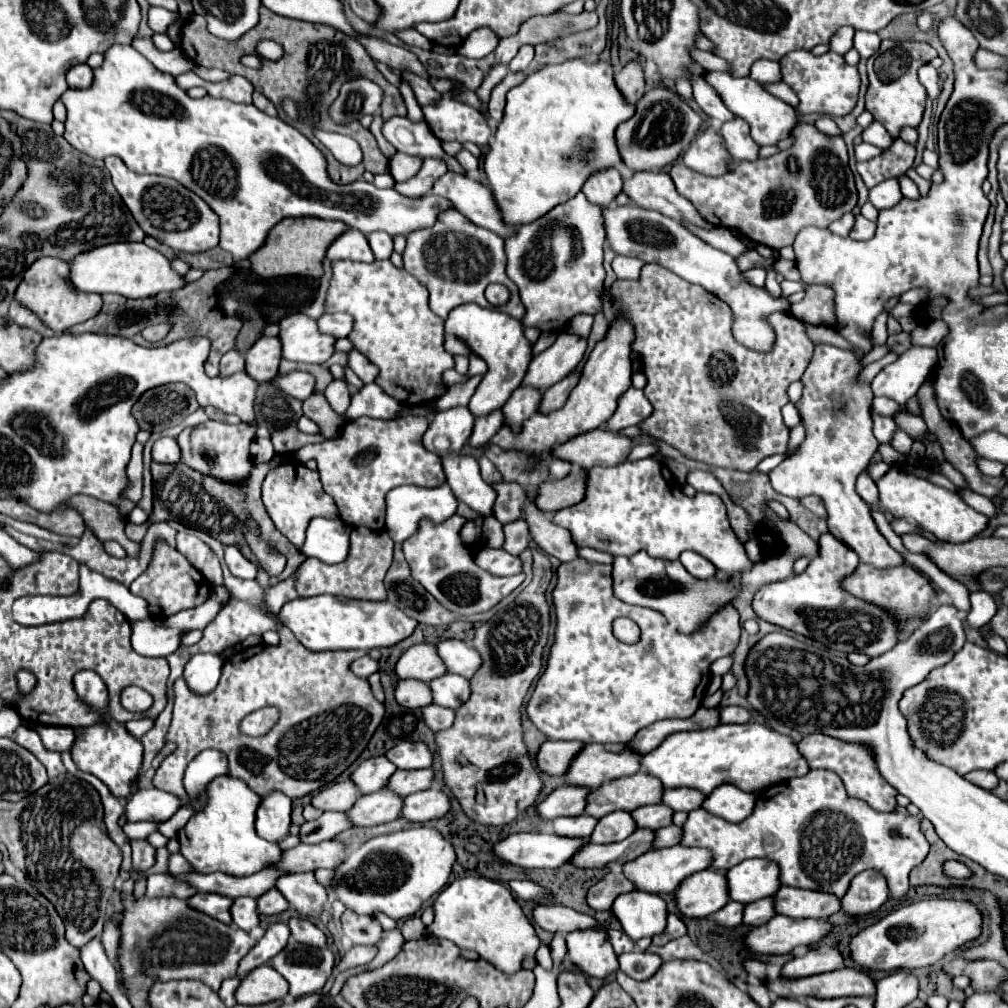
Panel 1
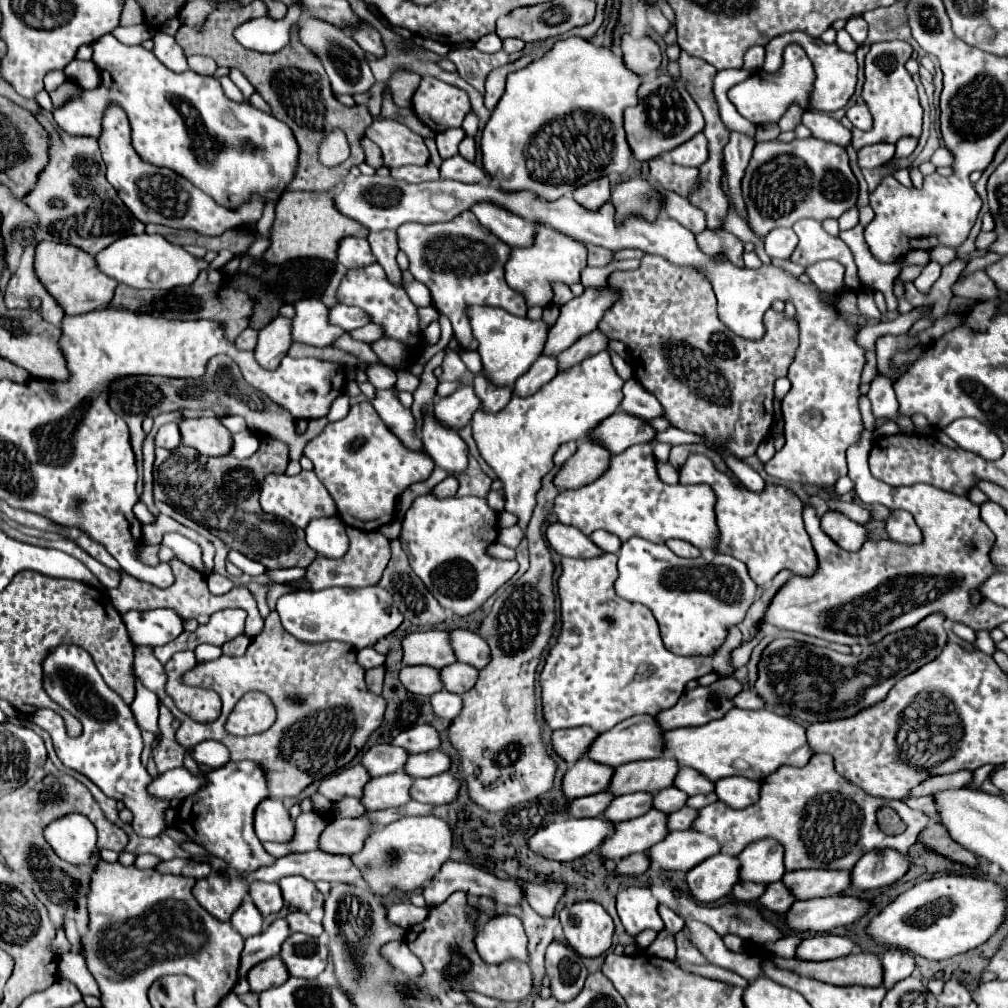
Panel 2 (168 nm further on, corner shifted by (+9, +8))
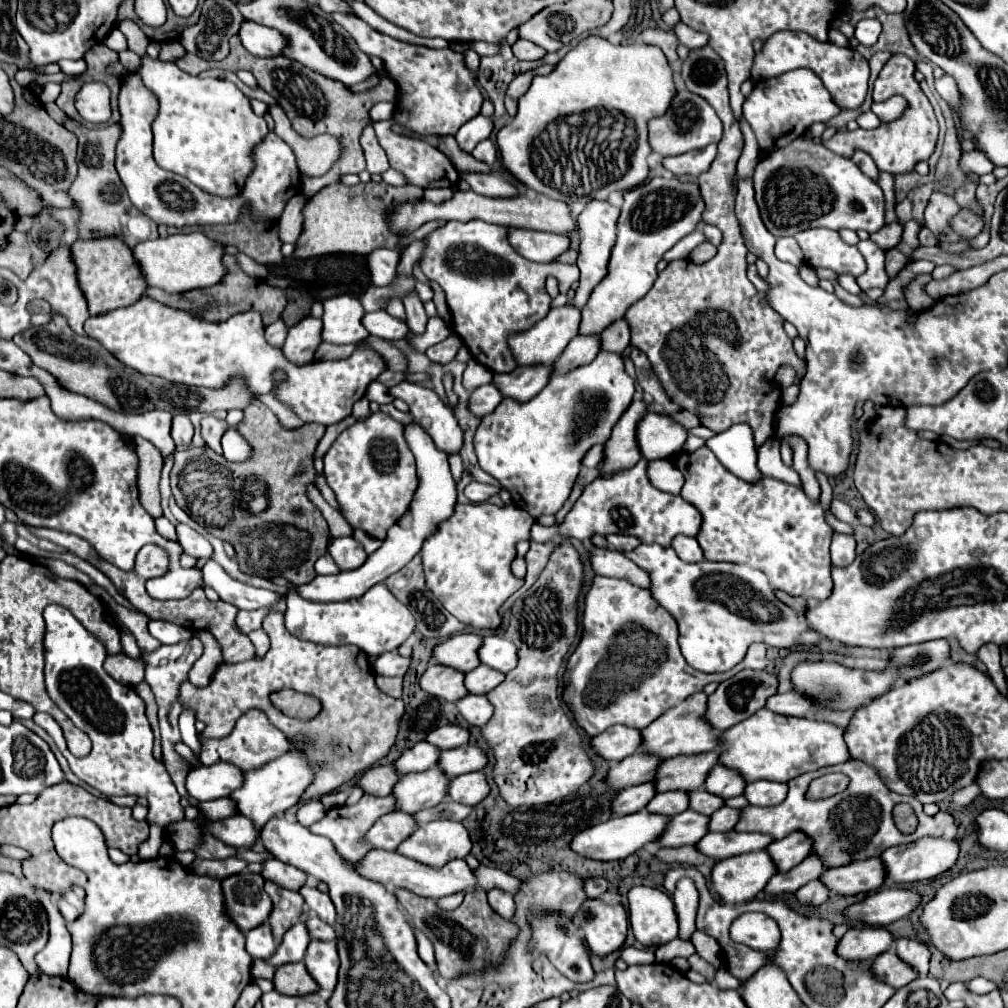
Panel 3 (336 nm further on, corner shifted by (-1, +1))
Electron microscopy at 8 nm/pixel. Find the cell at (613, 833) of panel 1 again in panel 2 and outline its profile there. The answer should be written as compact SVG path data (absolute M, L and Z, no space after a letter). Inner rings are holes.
M645 792L625 794L611 802L611 806L605 810L605 816L613 822L623 822L643 816L651 808L653 808L653 794L645 794Z

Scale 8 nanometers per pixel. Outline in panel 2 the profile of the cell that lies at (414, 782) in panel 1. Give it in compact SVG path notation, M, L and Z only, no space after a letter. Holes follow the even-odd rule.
M431 750L425 754L411 754L405 764L405 772L413 778L429 778L451 768L451 758L441 750Z

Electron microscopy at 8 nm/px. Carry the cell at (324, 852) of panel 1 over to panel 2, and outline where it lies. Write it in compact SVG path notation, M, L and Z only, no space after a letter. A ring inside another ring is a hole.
M367 814L359 818L335 818L321 834L321 850L329 854L357 854L371 832Z

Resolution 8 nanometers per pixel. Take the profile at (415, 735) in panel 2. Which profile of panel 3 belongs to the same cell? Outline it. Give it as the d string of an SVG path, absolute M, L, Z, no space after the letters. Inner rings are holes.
M445 725L445 727L433 729L431 733L425 735L425 741L435 745L441 751L463 747L463 745L467 745L467 739L469 739L469 731L459 725Z

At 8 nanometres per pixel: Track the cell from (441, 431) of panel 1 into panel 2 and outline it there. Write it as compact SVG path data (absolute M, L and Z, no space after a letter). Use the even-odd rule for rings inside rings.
M607 350L585 358L577 366L563 370L551 382L541 386L531 396L513 396L505 410L489 414L481 408L473 386L461 386L451 396L435 402L435 416L455 430L469 424L473 416L473 440L481 458L495 470L505 490L505 510L519 516L519 526L527 528L527 522L537 504L537 492L541 490L543 476L553 468L553 456L563 442L587 440L589 434L611 416L623 398L623 378L615 372Z

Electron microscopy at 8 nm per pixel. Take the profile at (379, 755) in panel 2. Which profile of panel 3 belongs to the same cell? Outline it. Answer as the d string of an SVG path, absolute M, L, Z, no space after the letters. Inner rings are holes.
M425 741L417 743L413 749L407 749L395 763L395 771L399 775L407 775L411 771L425 771L429 767L433 767L439 759L439 749L427 745Z

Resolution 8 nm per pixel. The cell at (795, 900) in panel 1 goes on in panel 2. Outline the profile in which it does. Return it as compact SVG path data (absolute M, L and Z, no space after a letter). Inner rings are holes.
M797 870L785 872L785 886L799 898L837 896L851 886L851 870Z

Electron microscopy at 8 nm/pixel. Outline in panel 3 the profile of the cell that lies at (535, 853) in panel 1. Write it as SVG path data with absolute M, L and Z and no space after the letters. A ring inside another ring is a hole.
M645 809L637 811L633 815L623 815L623 817L611 817L605 823L593 825L589 829L579 831L573 841L571 841L571 851L575 851L577 855L585 857L585 859L595 859L595 861L615 861L615 859L625 859L627 855L635 853L637 849L641 849L643 845L651 843L657 839L659 833L663 833L667 823L667 817L663 815L651 815Z

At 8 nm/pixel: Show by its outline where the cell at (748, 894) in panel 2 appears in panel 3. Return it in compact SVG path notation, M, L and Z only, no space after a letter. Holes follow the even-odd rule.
M815 857L805 859L801 865L797 865L795 869L791 869L789 873L781 873L781 875L773 875L769 879L769 883L765 885L763 893L767 895L783 895L783 893L793 893L795 889L803 887L805 883L813 881L819 877L819 873L823 873L823 865L819 865L819 861L815 861Z

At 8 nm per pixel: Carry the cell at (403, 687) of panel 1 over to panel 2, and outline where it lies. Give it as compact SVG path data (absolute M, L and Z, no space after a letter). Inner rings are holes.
M403 666L399 678L403 686L413 694L431 696L443 688L439 670L431 666Z

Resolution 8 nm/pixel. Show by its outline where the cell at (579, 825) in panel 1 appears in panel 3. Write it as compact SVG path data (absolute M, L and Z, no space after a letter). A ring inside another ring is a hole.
M651 783L627 787L611 799L611 813L629 815L629 813L641 811L651 801L653 795L655 795L655 785L651 785Z

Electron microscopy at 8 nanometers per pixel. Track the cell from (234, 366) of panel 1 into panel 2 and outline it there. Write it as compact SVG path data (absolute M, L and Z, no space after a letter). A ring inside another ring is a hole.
M247 328L243 334L239 334L237 336L237 340L235 340L235 344L237 344L237 348L241 348L241 350L253 350L255 348L255 344L257 344L257 330L253 330L253 328Z

